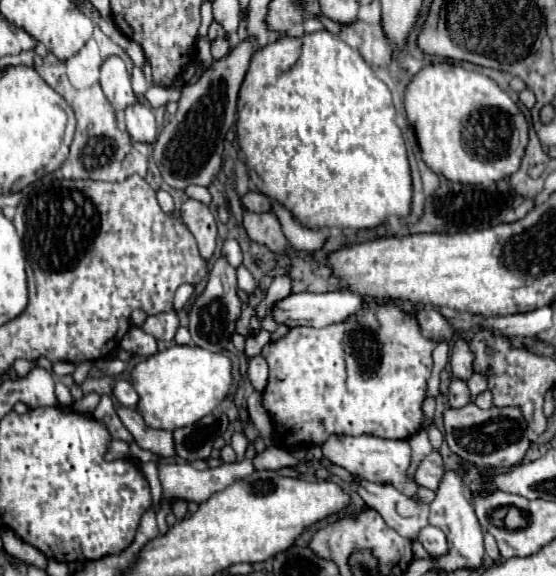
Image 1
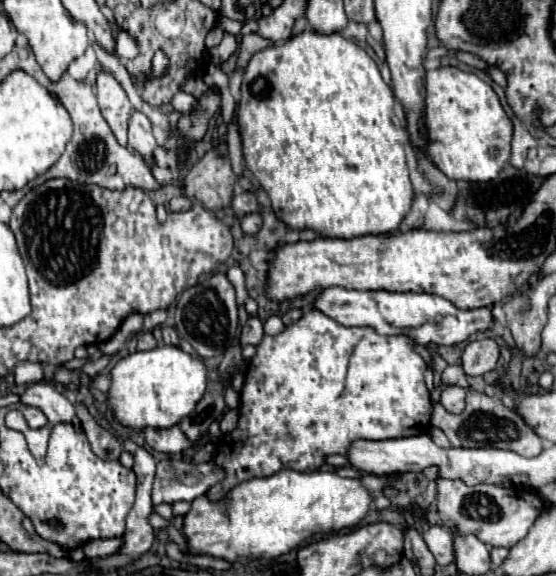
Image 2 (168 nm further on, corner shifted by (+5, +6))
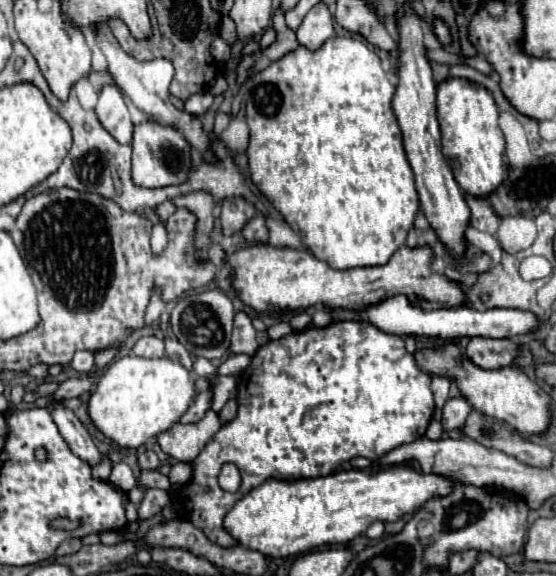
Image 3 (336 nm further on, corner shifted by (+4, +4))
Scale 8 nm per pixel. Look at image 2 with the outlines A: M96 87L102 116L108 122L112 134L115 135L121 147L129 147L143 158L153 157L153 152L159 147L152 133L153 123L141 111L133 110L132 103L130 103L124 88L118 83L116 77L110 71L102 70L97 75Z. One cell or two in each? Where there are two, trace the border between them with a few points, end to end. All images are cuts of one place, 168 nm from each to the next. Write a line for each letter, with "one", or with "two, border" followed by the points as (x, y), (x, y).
A: two, border (132, 109), (127, 120), (126, 144), (128, 146)

